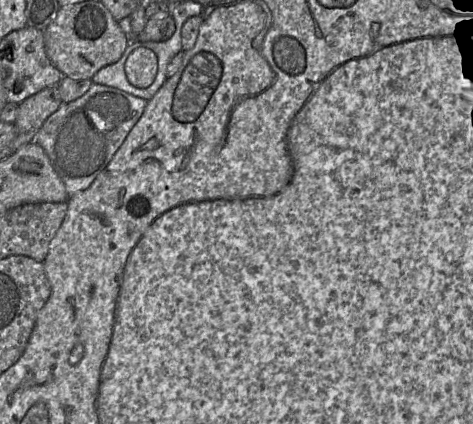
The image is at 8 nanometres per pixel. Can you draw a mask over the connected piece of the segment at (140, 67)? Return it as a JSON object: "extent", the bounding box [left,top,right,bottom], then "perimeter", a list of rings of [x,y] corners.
{"extent":[124,47,157,88],"perimeter":[[[138,47],[128,56],[124,69],[131,85],[147,88],[154,82],[157,75],[157,56],[148,48]]]}

